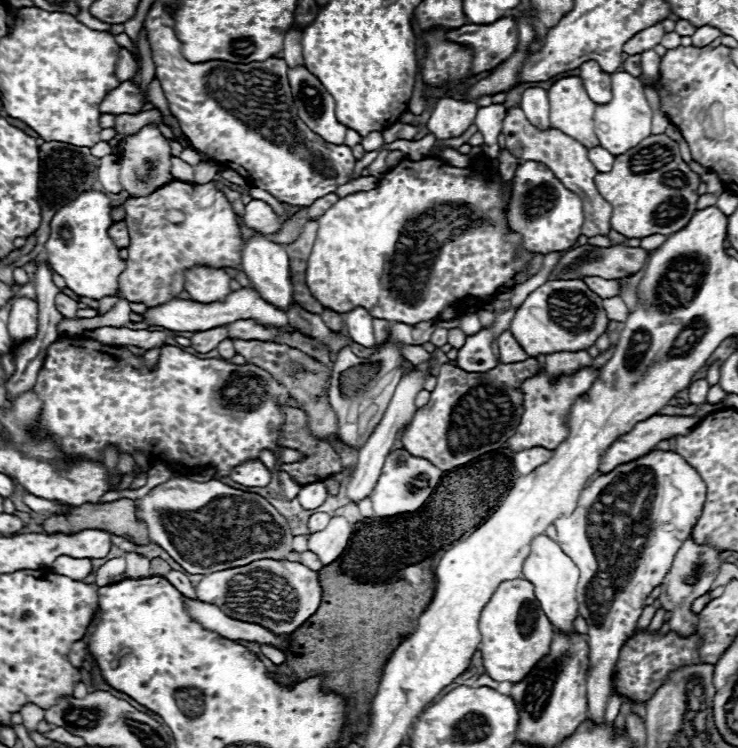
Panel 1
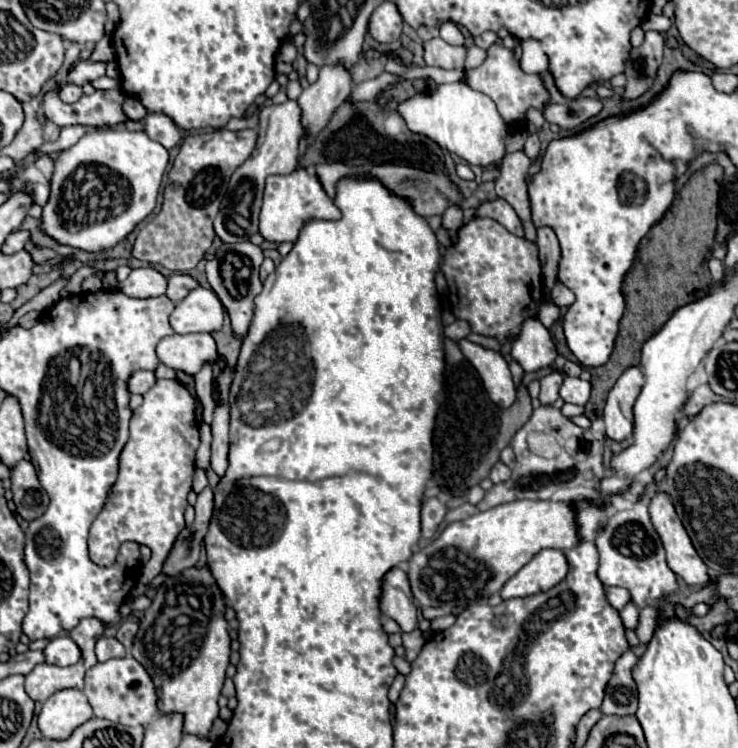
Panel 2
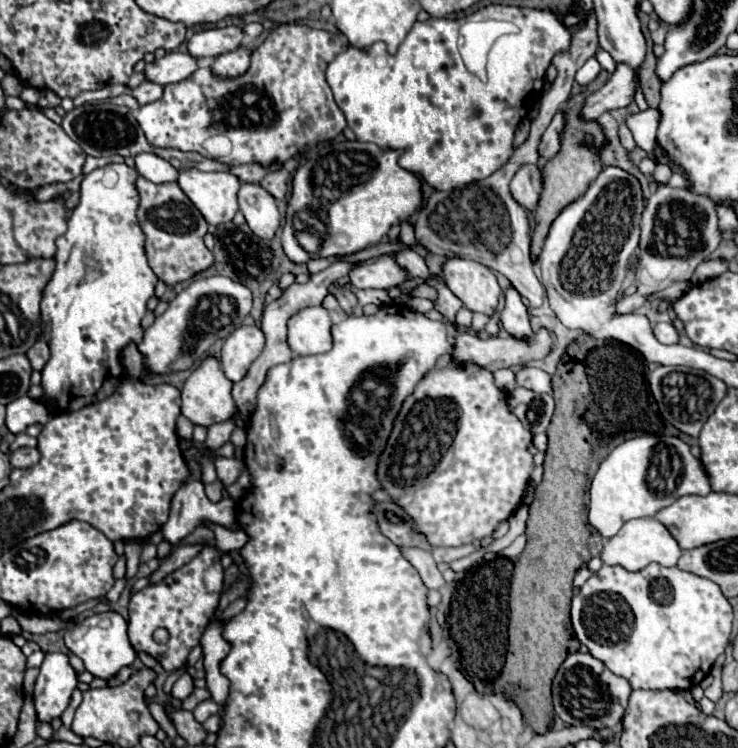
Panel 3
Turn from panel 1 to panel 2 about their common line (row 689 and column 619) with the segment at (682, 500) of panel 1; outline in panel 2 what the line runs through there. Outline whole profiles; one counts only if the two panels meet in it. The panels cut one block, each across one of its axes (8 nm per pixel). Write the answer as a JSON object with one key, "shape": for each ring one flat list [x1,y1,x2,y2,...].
{"shape":[[606,588,606,596,616,610,622,610,630,602,630,592,626,588]]}

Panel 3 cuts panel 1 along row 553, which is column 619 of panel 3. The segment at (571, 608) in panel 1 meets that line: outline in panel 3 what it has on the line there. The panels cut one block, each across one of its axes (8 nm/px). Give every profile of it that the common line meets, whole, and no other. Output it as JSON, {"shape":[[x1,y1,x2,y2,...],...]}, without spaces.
{"shape":[[638,518,638,520,628,520,616,536,612,536,600,554,604,564,622,564,626,570,642,570,650,562,658,562,660,566,676,566,678,558,682,556,682,548,678,540,670,534,670,530,658,522,656,518]]}

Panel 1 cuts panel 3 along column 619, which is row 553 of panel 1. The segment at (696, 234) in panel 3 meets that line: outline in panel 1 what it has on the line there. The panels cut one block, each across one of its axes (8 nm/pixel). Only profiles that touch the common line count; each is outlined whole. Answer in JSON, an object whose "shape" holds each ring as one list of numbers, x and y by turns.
{"shape":[[306,550,306,552,300,552,300,558,298,558,298,560,300,560,304,566,308,566,310,570,316,570,316,572,324,568,324,564,318,560,318,556,312,554,312,552,308,552,308,550]]}

